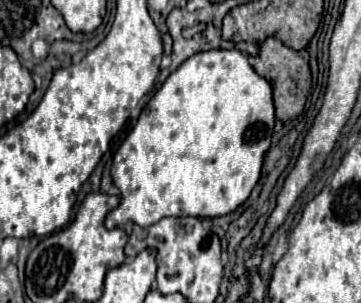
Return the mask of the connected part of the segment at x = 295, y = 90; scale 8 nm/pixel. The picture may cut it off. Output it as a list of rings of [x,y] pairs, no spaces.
[[[267,37],[261,45],[259,45],[259,55],[255,57],[255,65],[259,75],[265,75],[265,79],[269,79],[271,87],[273,87],[273,101],[275,101],[275,117],[281,121],[289,121],[301,115],[307,95],[311,91],[311,71],[309,71],[309,63],[303,57],[301,51],[295,51],[287,45],[283,45],[279,39],[275,37]]]

